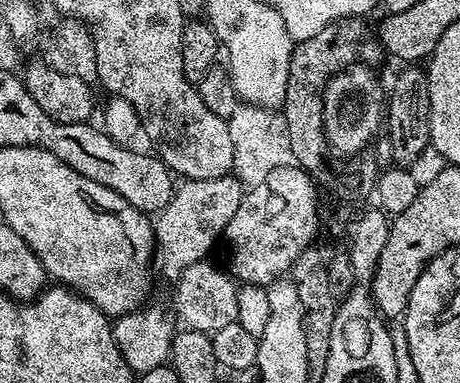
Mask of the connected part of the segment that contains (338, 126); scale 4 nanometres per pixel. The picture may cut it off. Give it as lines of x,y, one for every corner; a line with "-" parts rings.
355,62
334,73
322,95
322,125
331,153
342,158
359,155
379,135
378,127
383,127
387,103
388,92
384,84
382,88
377,74
365,68
362,62

